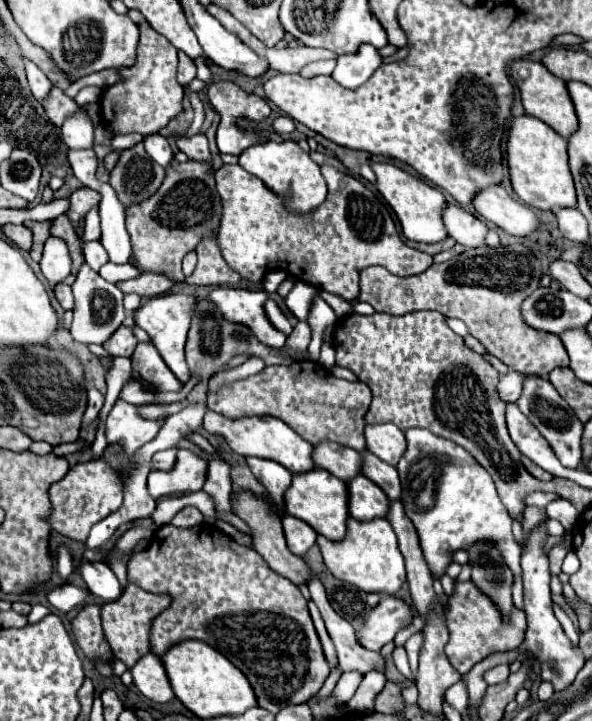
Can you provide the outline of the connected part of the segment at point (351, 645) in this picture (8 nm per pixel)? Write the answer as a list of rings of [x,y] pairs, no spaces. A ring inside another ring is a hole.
[[[311,574],[307,586],[309,586],[313,602],[317,604],[319,612],[321,612],[321,616],[325,620],[327,632],[329,632],[333,644],[335,644],[341,670],[343,672],[359,670],[363,674],[369,672],[369,670],[375,670],[375,668],[383,670],[383,658],[377,652],[367,650],[365,646],[361,646],[359,640],[357,640],[357,634],[355,634],[355,628],[331,608],[319,576]]]

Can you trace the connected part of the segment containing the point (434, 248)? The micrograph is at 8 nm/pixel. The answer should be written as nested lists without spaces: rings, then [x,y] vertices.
[[[447,238],[447,242],[439,242],[439,244],[417,244],[417,242],[409,242],[409,246],[411,248],[415,248],[415,250],[421,250],[421,252],[427,252],[427,254],[437,254],[437,252],[443,252],[443,250],[449,250],[449,248],[453,248],[453,240],[451,238]]]

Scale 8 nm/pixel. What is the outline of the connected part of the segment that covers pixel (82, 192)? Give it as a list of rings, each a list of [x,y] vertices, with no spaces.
[[[79,188],[77,192],[73,192],[69,196],[69,200],[71,200],[71,206],[65,212],[65,216],[71,220],[73,228],[79,230],[79,222],[87,216],[87,212],[93,206],[99,206],[101,204],[101,194],[99,192],[89,192],[89,188]]]

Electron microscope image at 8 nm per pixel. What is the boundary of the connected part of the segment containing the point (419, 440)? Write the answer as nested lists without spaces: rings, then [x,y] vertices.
[[[411,428],[405,432],[405,438],[407,452],[397,464],[403,488],[401,502],[419,530],[419,542],[431,572],[435,576],[445,574],[447,564],[451,562],[451,552],[459,548],[465,550],[471,542],[491,538],[503,550],[503,558],[513,574],[521,576],[521,548],[511,534],[513,520],[499,500],[489,472],[463,446],[435,436],[429,430]]]

